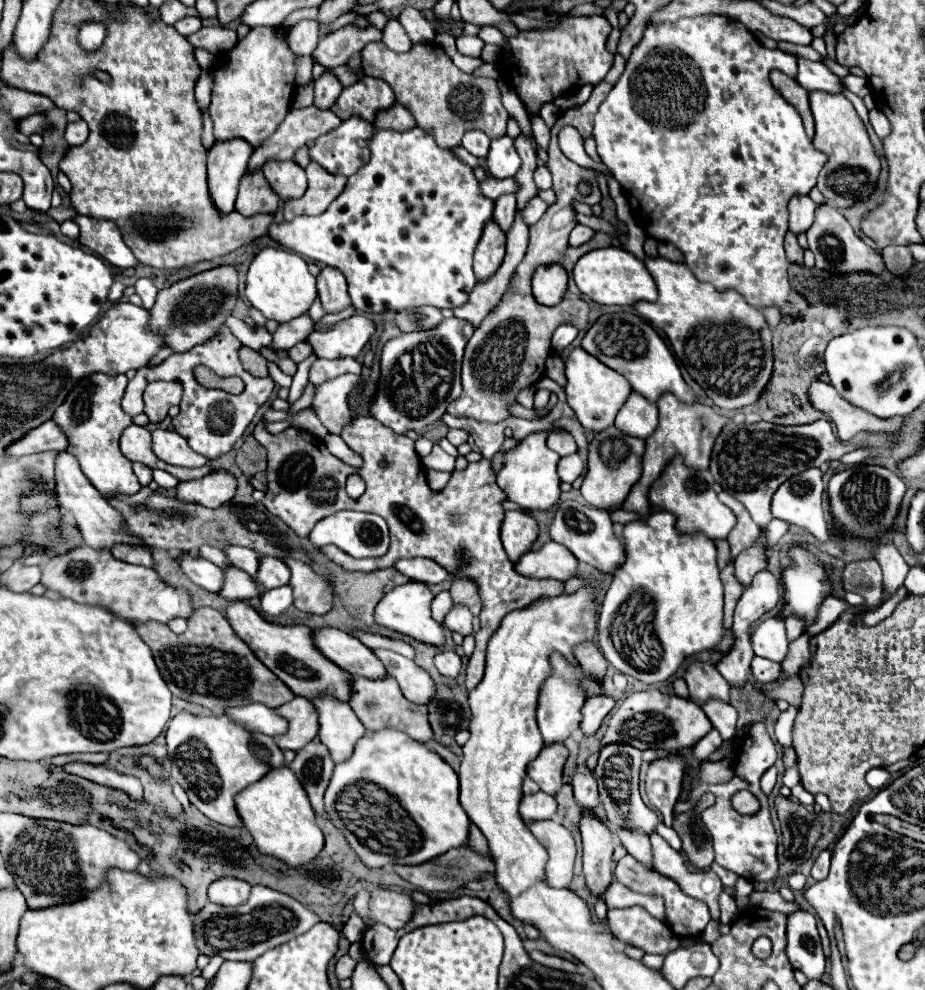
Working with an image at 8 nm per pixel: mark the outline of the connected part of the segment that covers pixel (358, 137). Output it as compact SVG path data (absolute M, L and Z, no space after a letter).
M352 116L310 146L310 162L316 162L330 174L352 176L358 168L362 168L362 164L366 164L366 160L370 160L370 150L364 144L370 136L374 136L374 126Z

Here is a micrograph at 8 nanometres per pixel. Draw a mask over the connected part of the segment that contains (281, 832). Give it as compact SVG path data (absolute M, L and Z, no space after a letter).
M288 766L270 770L264 778L238 792L236 812L252 834L260 852L284 860L290 866L302 866L314 860L324 848L324 834L316 824L316 816L306 790Z

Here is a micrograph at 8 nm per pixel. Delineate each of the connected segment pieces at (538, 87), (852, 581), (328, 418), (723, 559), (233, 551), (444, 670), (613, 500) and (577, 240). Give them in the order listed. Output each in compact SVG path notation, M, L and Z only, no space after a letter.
M592 14L592 16L570 16L554 28L520 30L518 36L506 40L506 48L502 48L502 54L498 60L498 68L500 68L502 80L510 82L514 86L518 98L522 100L522 104L526 108L528 118L538 116L540 108L548 102L554 102L556 98L566 96L568 92L578 90L586 84L596 86L598 82L604 80L604 76L612 68L612 60L614 60L614 56L606 48L606 38L610 32L612 32L612 26L608 24L608 20L600 14Z
M876 560L850 562L842 570L846 592L856 592L866 598L866 608L874 608L882 596L882 570Z
M342 374L336 380L328 380L326 384L316 386L312 408L328 432L340 434L342 428L350 422L352 410L348 406L348 396L356 390L358 382L360 376Z
M714 540L716 550L718 550L718 568L724 568L730 562L730 548L726 540Z
M228 546L224 550L228 554L228 558L232 560L232 564L244 572L248 572L250 576L258 574L258 564L260 564L260 554L250 550L250 548L238 548L238 546Z
M446 650L438 652L434 656L434 664L436 664L438 672L444 674L444 676L448 676L448 678L456 678L460 674L460 666L462 666L460 656L454 650L450 650L450 652L446 652Z
M610 426L590 440L588 448L588 466L582 482L582 496L588 504L608 510L610 506L618 506L626 500L632 486L642 476L642 456L644 456L644 440L638 440L634 436L626 436L626 432L620 432L616 426Z
M576 224L572 234L570 234L570 246L582 246L584 242L588 242L594 236L594 230L582 224Z

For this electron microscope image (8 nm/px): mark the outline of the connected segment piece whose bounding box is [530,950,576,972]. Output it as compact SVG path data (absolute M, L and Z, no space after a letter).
M532 950L530 952L532 960L536 960L538 964L544 964L548 968L556 968L556 970L566 970L566 972L576 972L576 964L570 962L570 960L564 960L564 958L558 958L558 956L550 956L550 954L544 954L540 950Z

